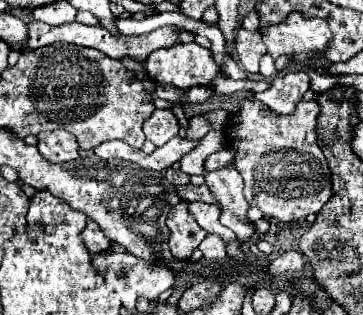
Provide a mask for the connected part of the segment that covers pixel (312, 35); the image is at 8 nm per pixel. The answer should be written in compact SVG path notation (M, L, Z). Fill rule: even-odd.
M290 12L284 22L268 24L262 32L262 42L266 52L276 60L288 56L296 62L310 62L312 56L320 56L328 48L332 32L326 20L304 16L302 12Z

